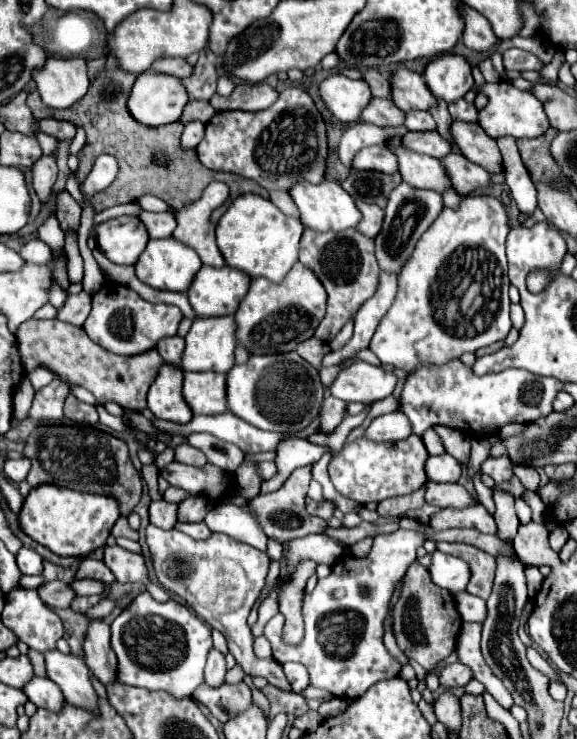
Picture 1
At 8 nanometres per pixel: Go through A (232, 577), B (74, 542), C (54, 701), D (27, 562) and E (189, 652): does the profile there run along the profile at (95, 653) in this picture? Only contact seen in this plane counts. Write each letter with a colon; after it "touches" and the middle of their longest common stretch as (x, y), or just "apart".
A: apart
B: apart
C: apart
D: apart
E: touches (113, 652)

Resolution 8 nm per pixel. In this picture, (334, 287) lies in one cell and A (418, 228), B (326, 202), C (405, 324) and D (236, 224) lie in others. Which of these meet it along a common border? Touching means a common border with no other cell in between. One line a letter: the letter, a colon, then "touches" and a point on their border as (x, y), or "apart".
A: touches (375, 257)
B: touches (328, 230)
C: apart
D: touches (299, 244)

